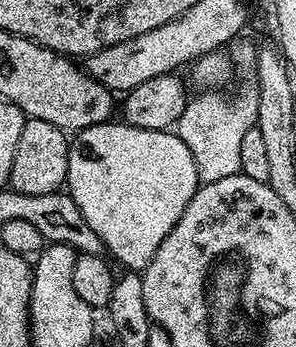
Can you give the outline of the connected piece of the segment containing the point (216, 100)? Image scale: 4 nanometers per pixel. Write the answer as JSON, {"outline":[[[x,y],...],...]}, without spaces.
{"outline":[[[250,83],[244,91],[232,97],[224,94],[219,90],[205,90],[195,98],[189,98],[176,126],[179,139],[192,153],[199,182],[203,184],[241,172],[240,142],[245,132],[255,128],[258,122],[259,101],[255,84]]]}

